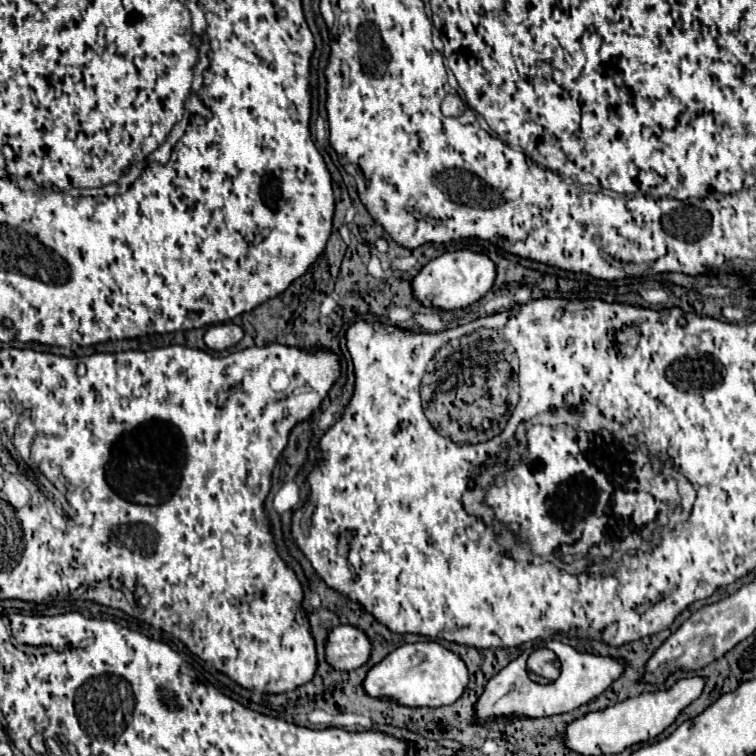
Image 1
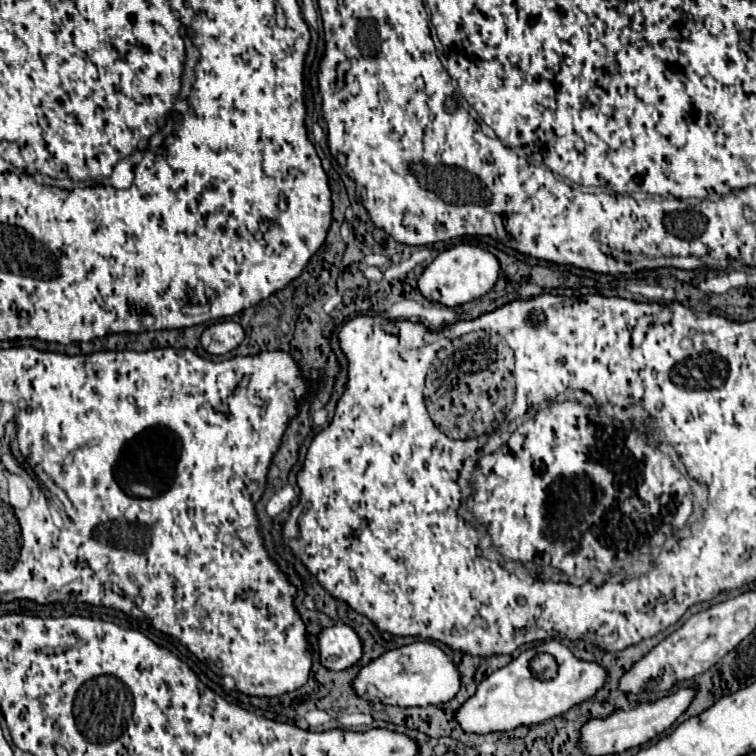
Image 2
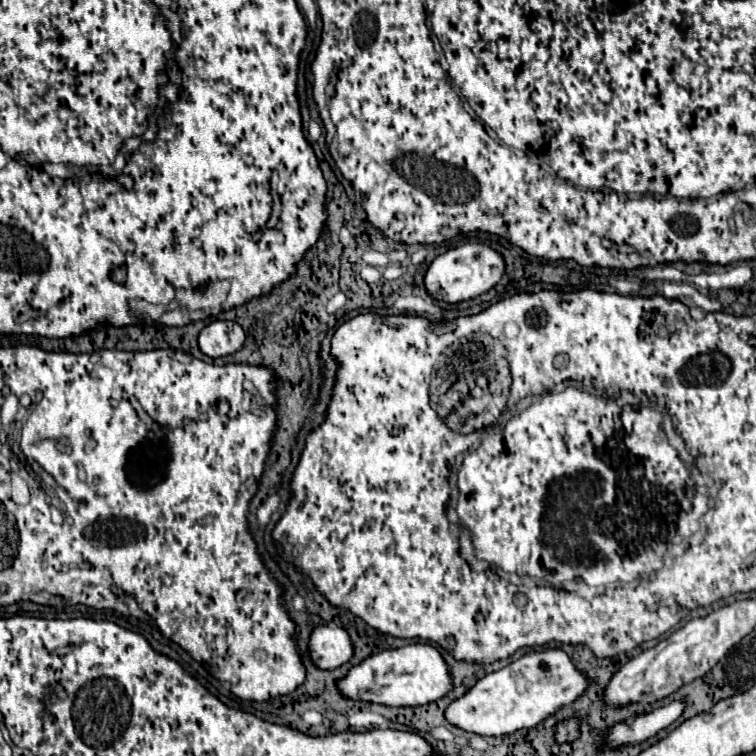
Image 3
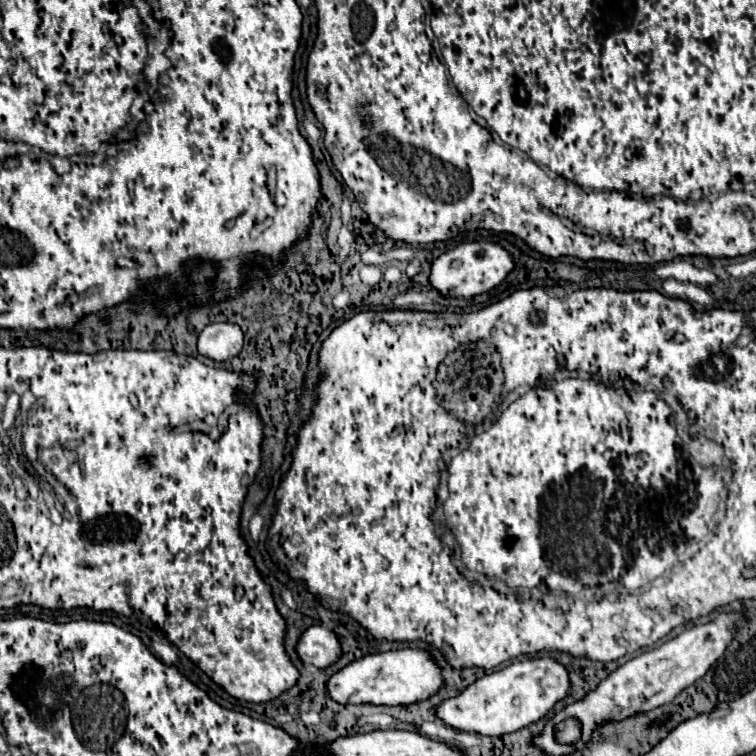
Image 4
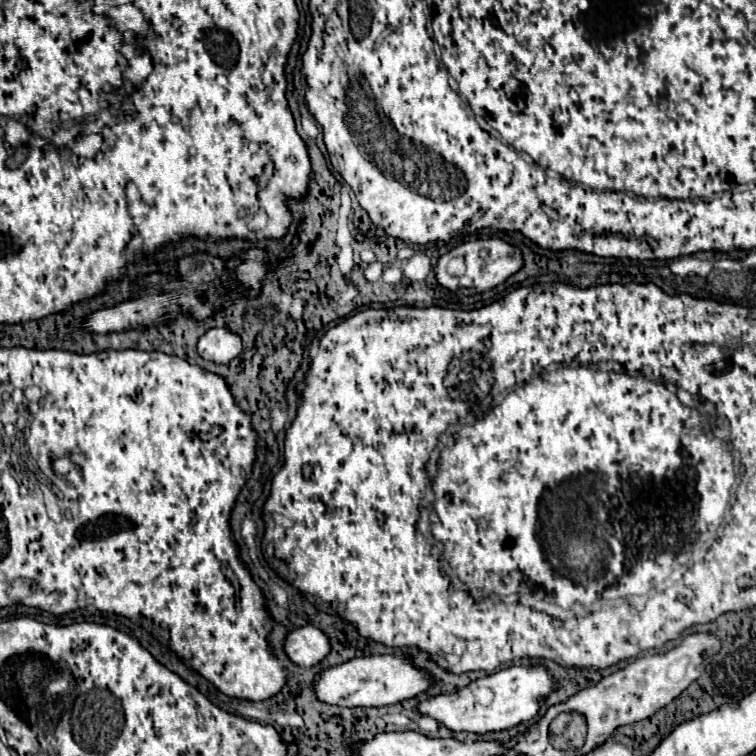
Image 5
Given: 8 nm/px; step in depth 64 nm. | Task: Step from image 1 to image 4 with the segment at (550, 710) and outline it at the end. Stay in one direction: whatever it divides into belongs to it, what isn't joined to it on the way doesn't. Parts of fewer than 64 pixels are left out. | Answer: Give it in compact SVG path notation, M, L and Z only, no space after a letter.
M542 656L520 660L502 670L482 676L462 694L448 698L444 704L440 704L436 714L456 730L476 732L482 736L504 736L538 722L554 708L556 702L564 700L568 694L570 676L566 666L562 666L556 658Z

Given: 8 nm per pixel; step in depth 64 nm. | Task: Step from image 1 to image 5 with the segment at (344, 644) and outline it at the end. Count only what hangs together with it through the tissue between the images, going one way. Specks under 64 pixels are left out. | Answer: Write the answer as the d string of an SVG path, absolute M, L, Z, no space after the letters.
M302 626L288 636L286 652L290 660L300 666L316 666L332 652L332 644L318 626Z

